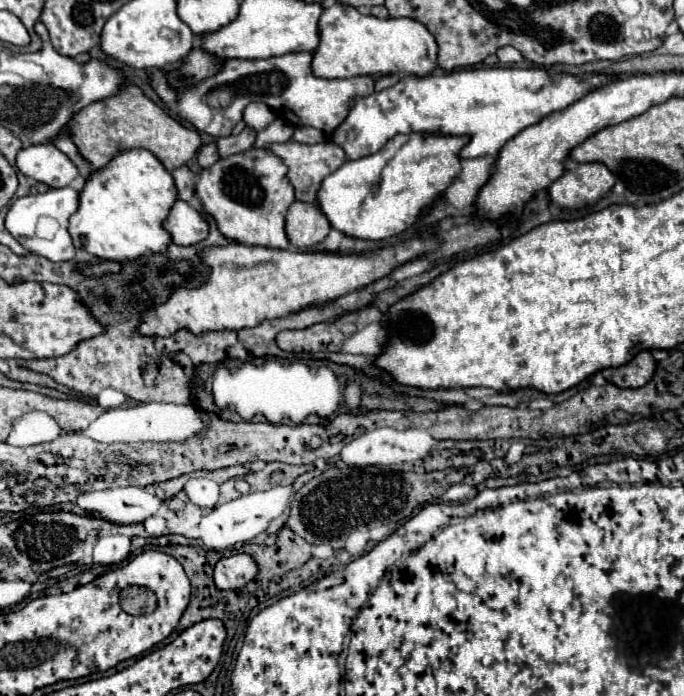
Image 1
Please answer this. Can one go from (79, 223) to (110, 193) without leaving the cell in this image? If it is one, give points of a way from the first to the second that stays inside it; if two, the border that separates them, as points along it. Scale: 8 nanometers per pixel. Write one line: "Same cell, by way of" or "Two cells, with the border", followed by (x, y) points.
Same cell, by way of (98, 212)

